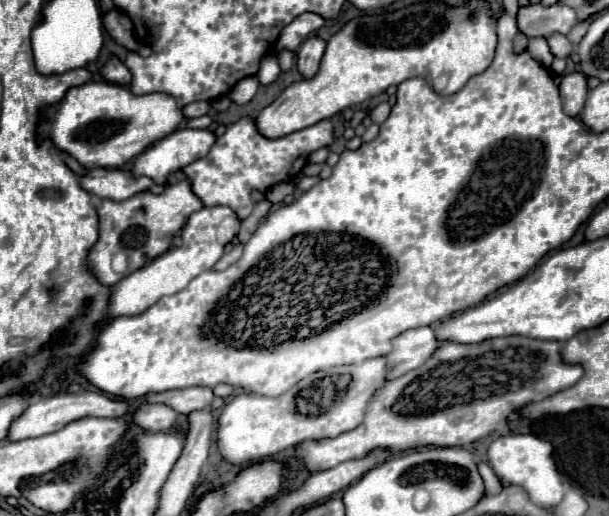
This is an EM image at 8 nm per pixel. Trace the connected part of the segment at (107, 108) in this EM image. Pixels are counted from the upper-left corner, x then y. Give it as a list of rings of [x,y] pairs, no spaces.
[[[87,82],[83,86],[71,88],[67,92],[67,96],[59,102],[59,106],[53,114],[55,114],[53,118],[43,120],[39,124],[39,136],[41,138],[49,136],[59,150],[69,152],[85,168],[93,168],[93,166],[121,168],[131,158],[139,156],[147,146],[165,138],[167,134],[171,134],[183,122],[183,114],[171,96],[167,96],[167,94],[135,96],[135,94],[131,94],[129,88],[117,86],[117,84],[107,84],[107,82]]]

